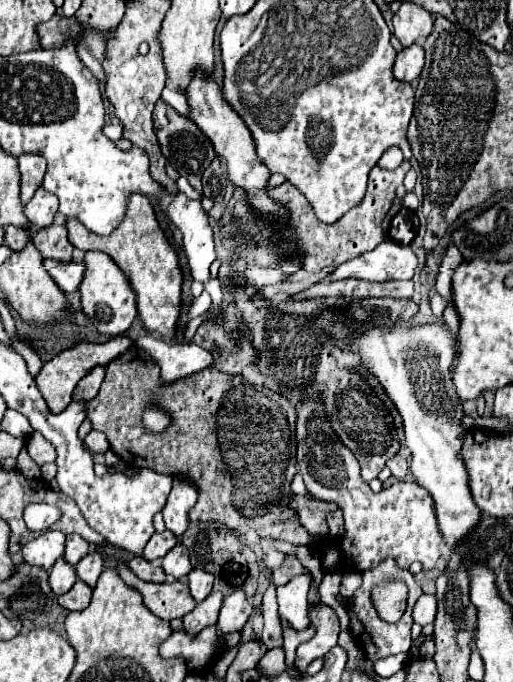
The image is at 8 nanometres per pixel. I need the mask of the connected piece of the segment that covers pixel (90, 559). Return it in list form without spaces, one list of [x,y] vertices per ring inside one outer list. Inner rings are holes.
[[[93,552],[93,554],[87,554],[85,558],[79,560],[79,564],[75,566],[75,572],[77,576],[91,588],[95,588],[95,582],[99,578],[103,570],[103,560],[101,560],[101,554],[99,552]]]

